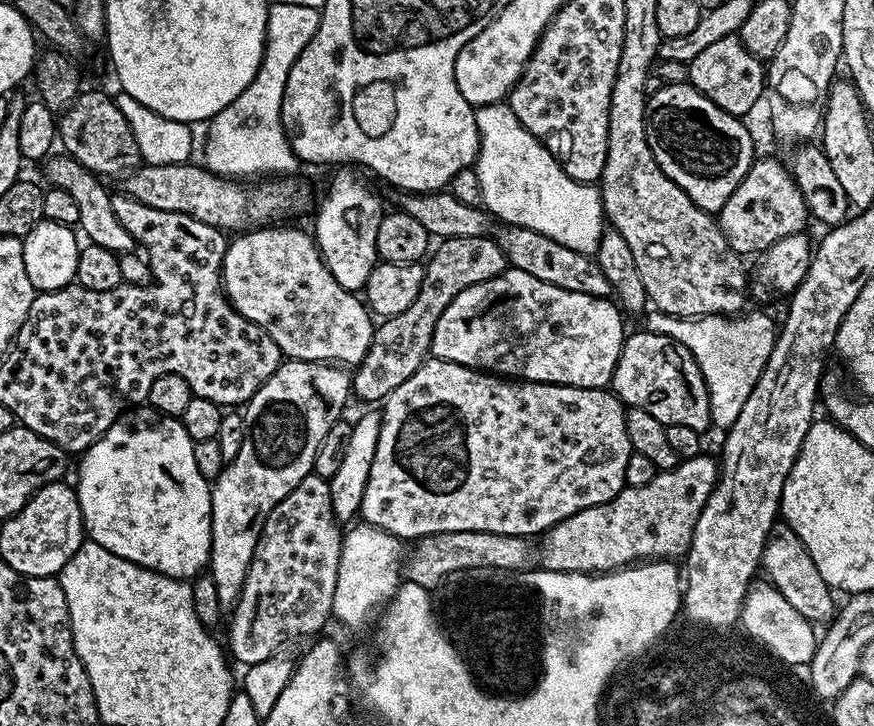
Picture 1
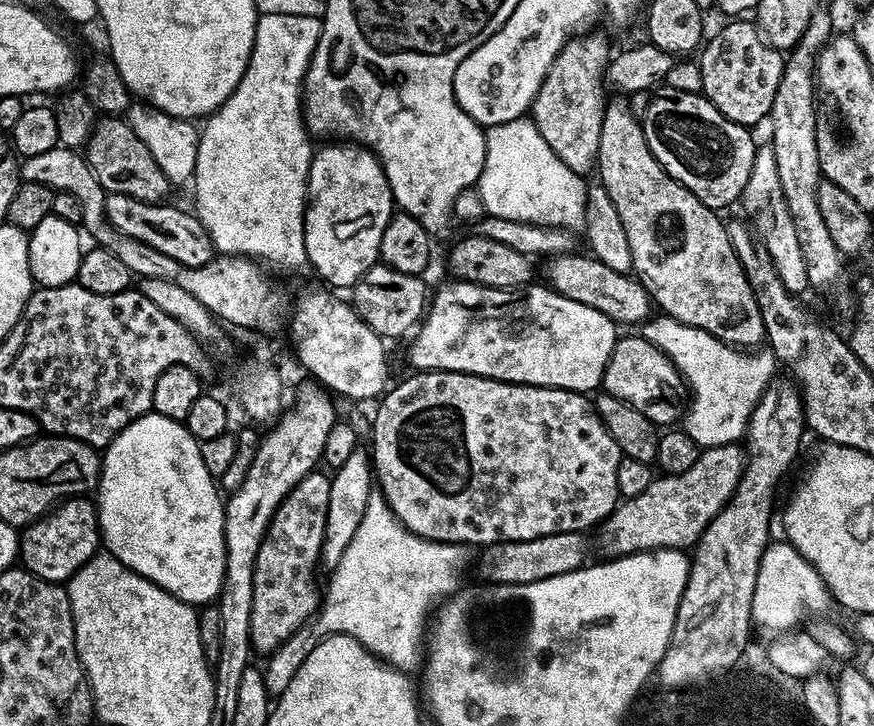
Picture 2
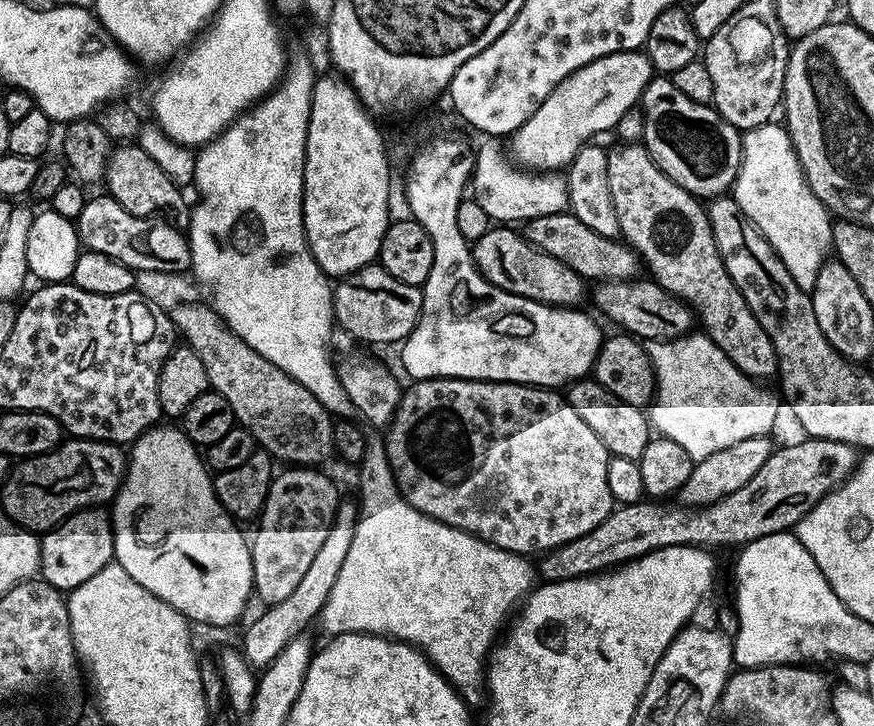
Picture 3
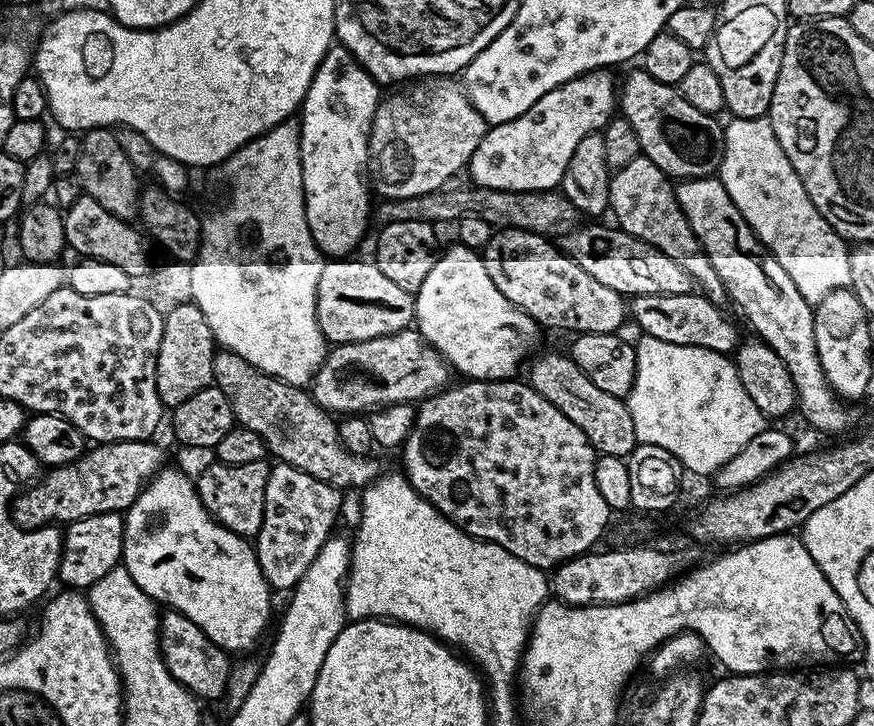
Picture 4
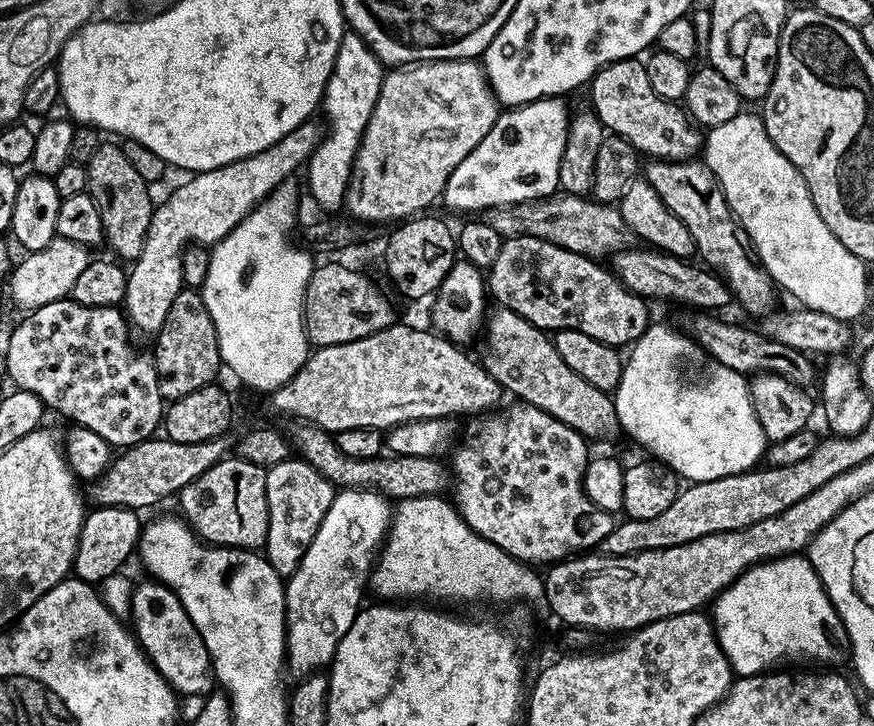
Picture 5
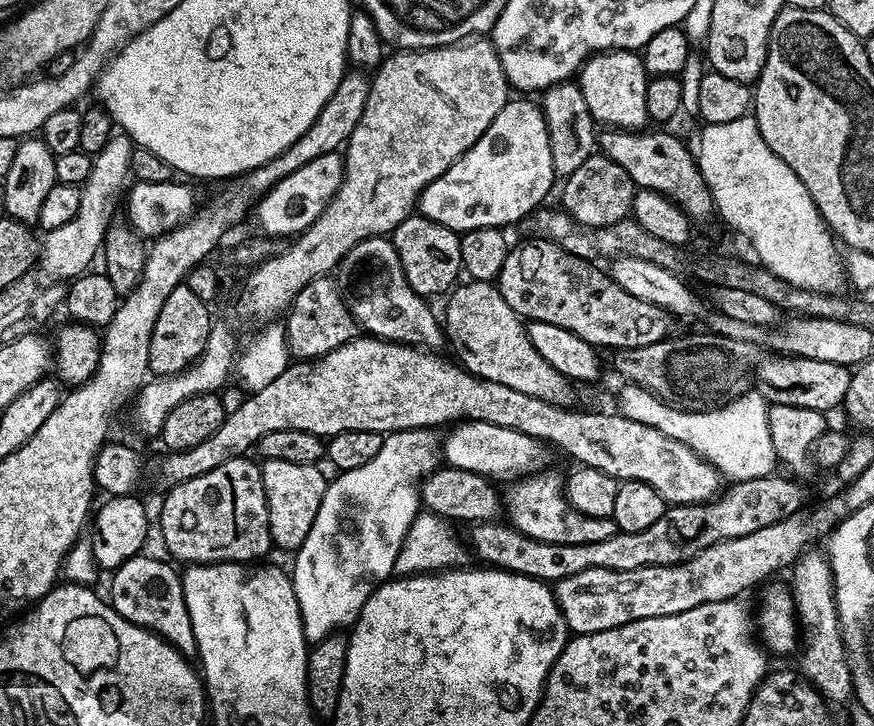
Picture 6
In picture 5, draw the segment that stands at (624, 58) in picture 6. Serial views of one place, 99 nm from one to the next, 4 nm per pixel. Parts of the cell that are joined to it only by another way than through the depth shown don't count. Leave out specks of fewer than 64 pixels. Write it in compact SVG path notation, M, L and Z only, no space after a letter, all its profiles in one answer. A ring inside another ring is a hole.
M639 59L619 60L601 68L590 81L591 111L611 135L629 140L637 153L658 160L691 160L702 152L702 132L679 103L654 94Z

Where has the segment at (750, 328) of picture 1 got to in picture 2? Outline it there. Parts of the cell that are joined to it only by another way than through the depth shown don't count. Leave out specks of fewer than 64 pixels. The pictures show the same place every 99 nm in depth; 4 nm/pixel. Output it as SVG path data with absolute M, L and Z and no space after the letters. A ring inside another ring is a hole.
M663 314L645 320L639 325L638 332L669 356L690 389L690 399L682 416L683 431L688 432L701 449L743 441L754 406L777 375L775 352L734 348L714 338L714 334L706 330L683 324L673 316Z

